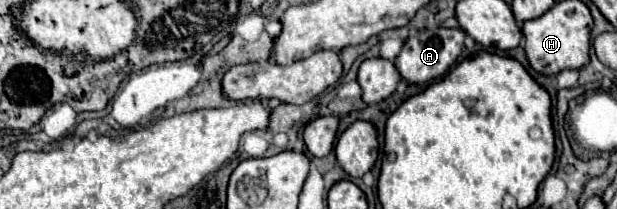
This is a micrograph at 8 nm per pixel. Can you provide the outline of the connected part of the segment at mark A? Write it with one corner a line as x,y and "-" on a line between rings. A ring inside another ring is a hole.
444,27
424,29
424,31
418,31
416,35
410,35
404,41
404,47
394,61
400,77
406,83
426,83
436,77
442,77
444,73
450,71
450,67
460,57
460,53
464,49
464,37
466,37
466,33
462,29
444,29

